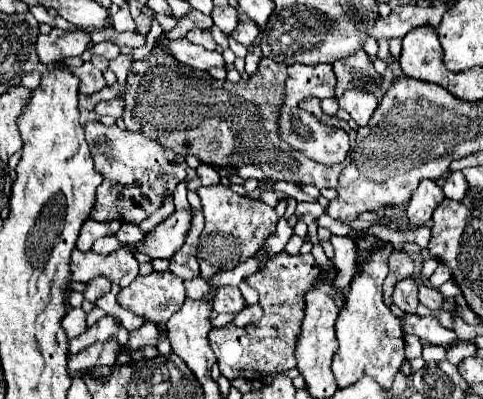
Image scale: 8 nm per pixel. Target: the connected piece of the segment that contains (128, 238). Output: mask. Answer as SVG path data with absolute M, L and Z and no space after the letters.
M123 224L115 236L125 244L125 242L137 242L137 240L141 240L143 238L143 232L139 230L139 226Z

